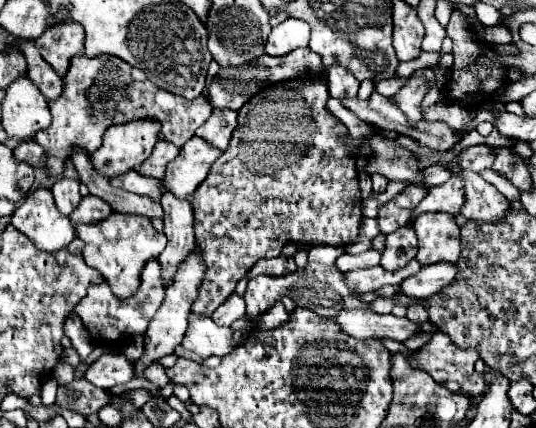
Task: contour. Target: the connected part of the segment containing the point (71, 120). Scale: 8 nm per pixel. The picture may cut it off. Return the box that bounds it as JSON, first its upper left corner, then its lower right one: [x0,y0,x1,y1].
[35,55,131,177]

